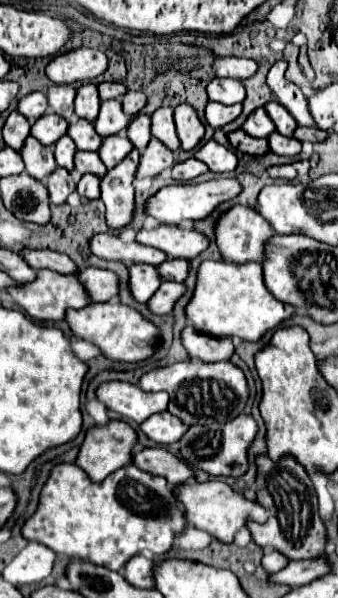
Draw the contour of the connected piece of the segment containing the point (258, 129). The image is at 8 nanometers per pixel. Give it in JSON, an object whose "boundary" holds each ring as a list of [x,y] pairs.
{"boundary":[[[256,109],[256,113],[252,113],[250,117],[248,117],[248,121],[244,123],[244,127],[242,127],[248,135],[252,135],[252,137],[270,137],[274,131],[276,131],[276,125],[272,123],[272,119],[268,117],[268,113],[266,113],[266,109]]]}

